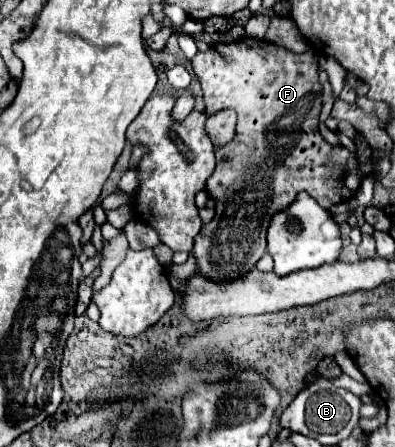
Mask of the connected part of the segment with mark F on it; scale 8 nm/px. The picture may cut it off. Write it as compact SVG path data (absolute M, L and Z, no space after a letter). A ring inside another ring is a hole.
M243 37L233 45L213 45L209 51L197 53L191 63L203 89L205 111L213 113L219 109L233 109L237 113L237 135L229 145L215 149L217 167L205 187L211 199L215 199L217 213L197 235L193 255L197 259L197 273L209 277L209 281L235 281L241 273L249 273L249 269L253 269L263 257L267 249L265 233L273 213L289 207L301 191L309 191L309 195L327 209L329 205L351 197L361 185L361 175L357 173L357 159L345 147L329 145L319 133L323 95L317 75L317 57L311 49L297 55L285 47ZM347 163L351 167L349 191L345 193L343 177Z

